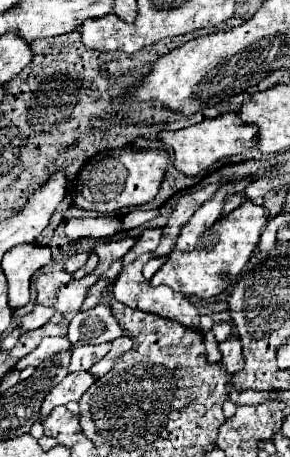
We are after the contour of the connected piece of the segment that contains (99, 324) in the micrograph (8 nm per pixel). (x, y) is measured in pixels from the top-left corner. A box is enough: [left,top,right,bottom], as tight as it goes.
[67,281,125,347]

